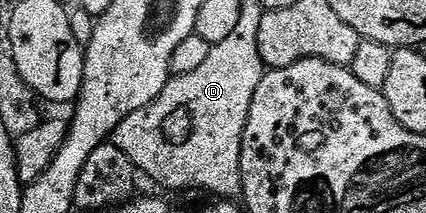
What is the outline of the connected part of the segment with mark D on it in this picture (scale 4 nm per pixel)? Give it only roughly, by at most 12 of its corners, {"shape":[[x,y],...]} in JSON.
{"shape":[[241,17],[111,135],[169,190],[241,194],[263,63]]}

